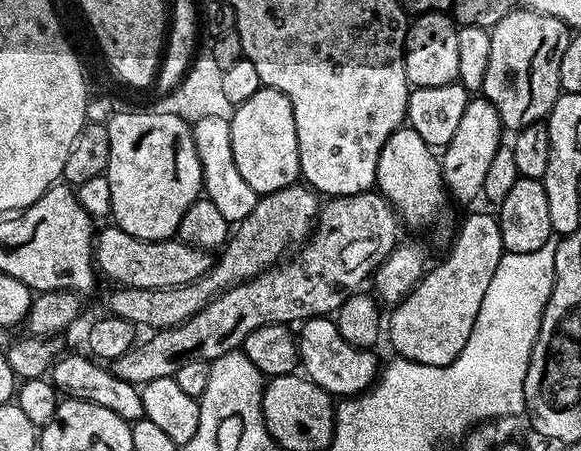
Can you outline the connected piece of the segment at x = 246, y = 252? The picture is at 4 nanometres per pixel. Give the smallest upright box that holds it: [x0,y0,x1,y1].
[108,183,321,331]

